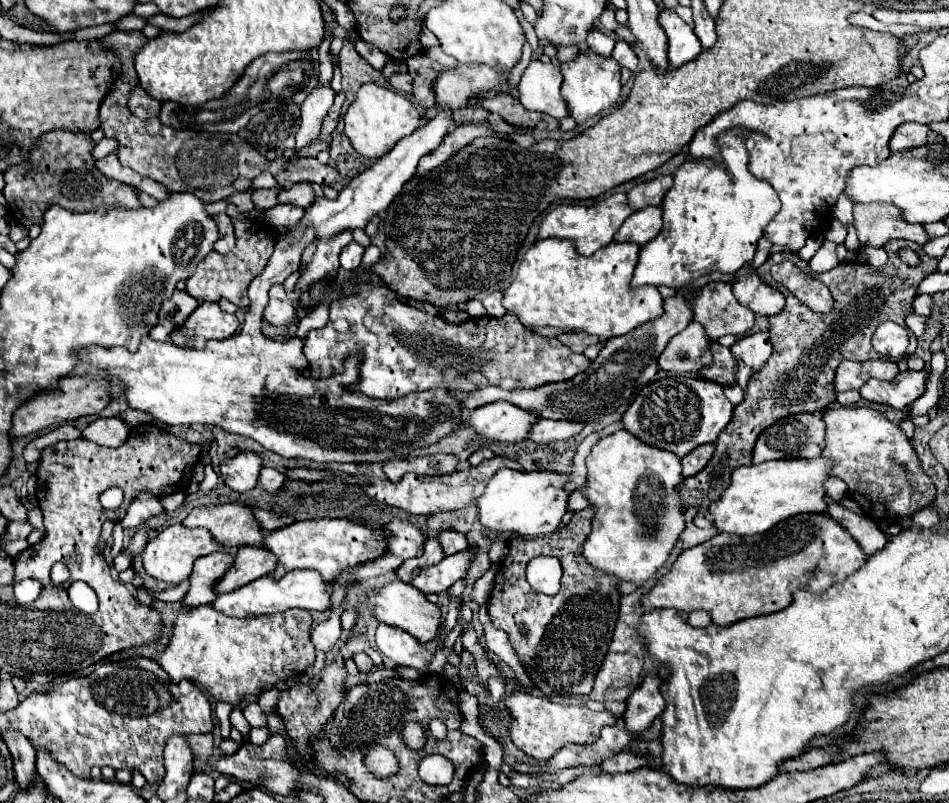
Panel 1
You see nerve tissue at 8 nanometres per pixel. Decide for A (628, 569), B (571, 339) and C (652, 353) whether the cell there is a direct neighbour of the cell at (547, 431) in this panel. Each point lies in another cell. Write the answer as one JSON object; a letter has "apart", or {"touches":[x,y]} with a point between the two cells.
{"A":"apart","B":"apart","C":{"touches":[564,419]}}

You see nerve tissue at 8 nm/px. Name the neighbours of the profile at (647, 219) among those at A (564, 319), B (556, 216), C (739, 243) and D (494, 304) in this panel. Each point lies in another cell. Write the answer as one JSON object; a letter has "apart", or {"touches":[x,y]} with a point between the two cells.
{"A":{"touches":[628,241]},"B":{"touches":[621,225]},"C":{"touches":[659,230]},"D":"apart"}

